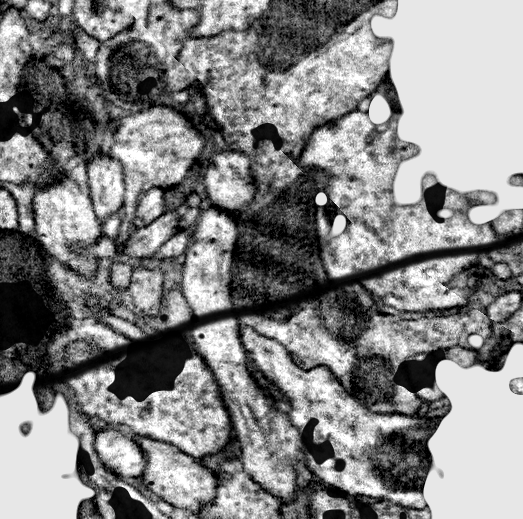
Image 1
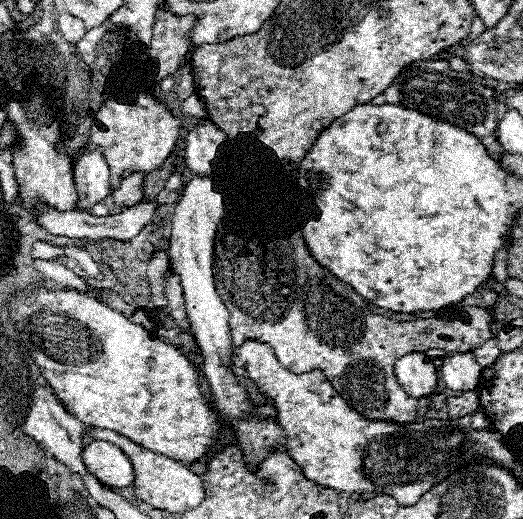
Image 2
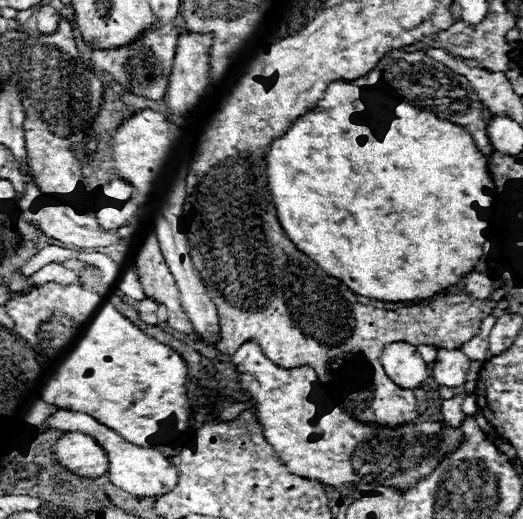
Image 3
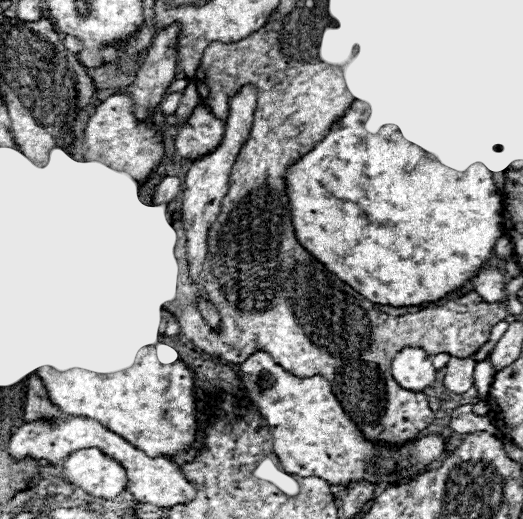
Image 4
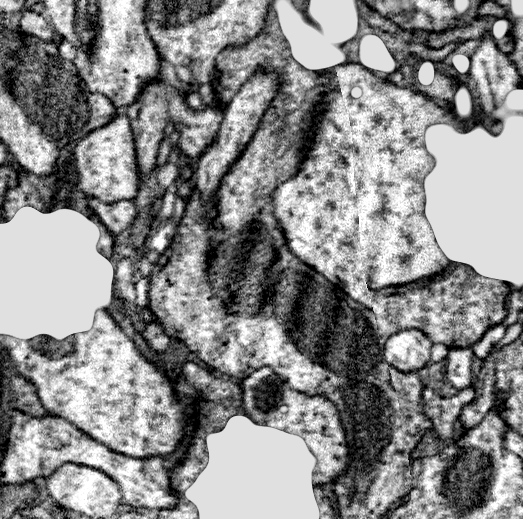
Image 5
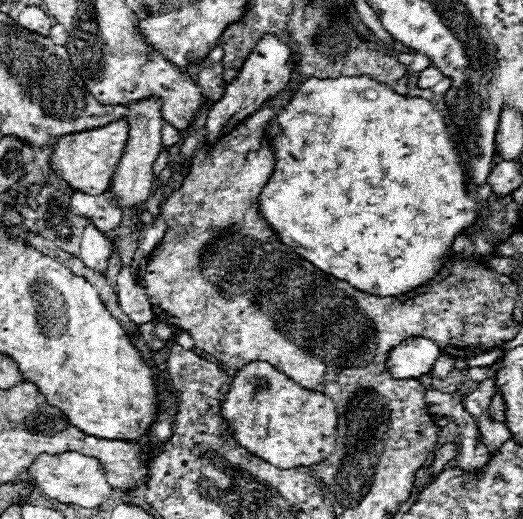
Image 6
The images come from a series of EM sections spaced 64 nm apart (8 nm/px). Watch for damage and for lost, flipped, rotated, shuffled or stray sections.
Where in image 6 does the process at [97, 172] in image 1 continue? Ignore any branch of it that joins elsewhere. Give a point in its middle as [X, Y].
[97, 249]

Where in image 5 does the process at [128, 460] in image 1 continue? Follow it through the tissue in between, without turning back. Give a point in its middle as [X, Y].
[89, 491]

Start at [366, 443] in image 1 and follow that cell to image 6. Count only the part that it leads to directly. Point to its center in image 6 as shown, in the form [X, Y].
[272, 417]

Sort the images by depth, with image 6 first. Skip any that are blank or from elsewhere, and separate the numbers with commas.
6, 5, 4, 3, 2, 1

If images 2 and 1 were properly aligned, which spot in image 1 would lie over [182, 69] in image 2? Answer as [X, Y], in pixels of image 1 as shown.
[197, 88]

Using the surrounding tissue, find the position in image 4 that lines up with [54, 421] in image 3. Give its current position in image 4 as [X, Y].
[76, 434]

